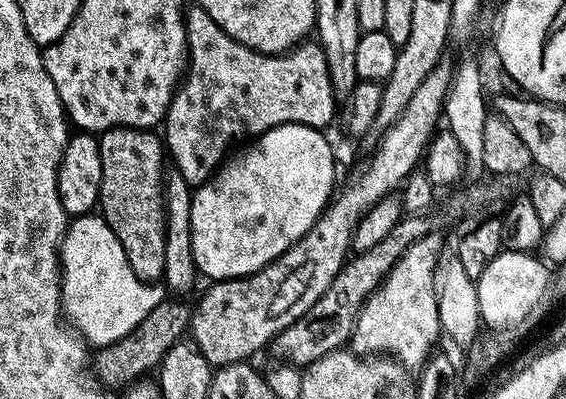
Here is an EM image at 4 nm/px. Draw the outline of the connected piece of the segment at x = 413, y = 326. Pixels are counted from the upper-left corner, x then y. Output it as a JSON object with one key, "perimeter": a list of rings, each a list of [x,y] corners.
{"perimeter":[[[431,232],[419,242],[412,243],[382,283],[370,293],[370,299],[358,313],[354,335],[349,341],[355,354],[389,356],[407,368],[421,368],[430,358],[435,349],[434,341],[440,338],[442,328],[438,319],[434,270],[438,267],[438,255],[443,253],[444,246],[436,234]]]}

